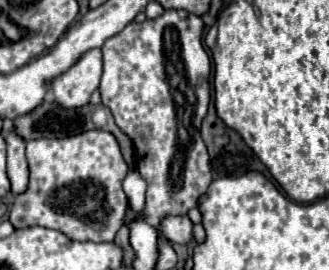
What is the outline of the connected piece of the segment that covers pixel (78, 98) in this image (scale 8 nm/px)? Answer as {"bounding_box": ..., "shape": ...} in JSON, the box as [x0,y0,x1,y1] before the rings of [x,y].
{"bounding_box":[52,48,102,108],"shape":[[[98,48],[88,50],[68,72],[52,82],[54,100],[62,108],[86,106],[92,92],[98,90],[102,76],[102,52]]]}

